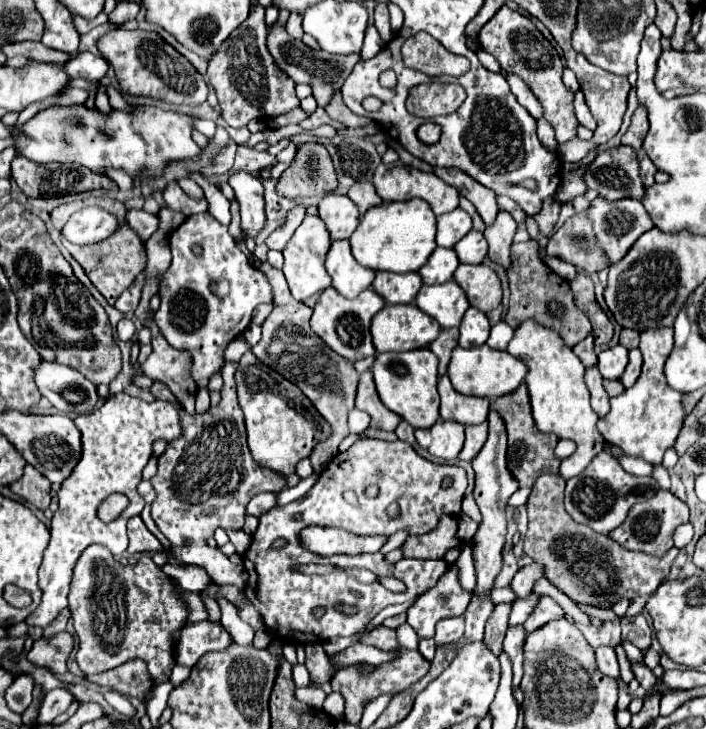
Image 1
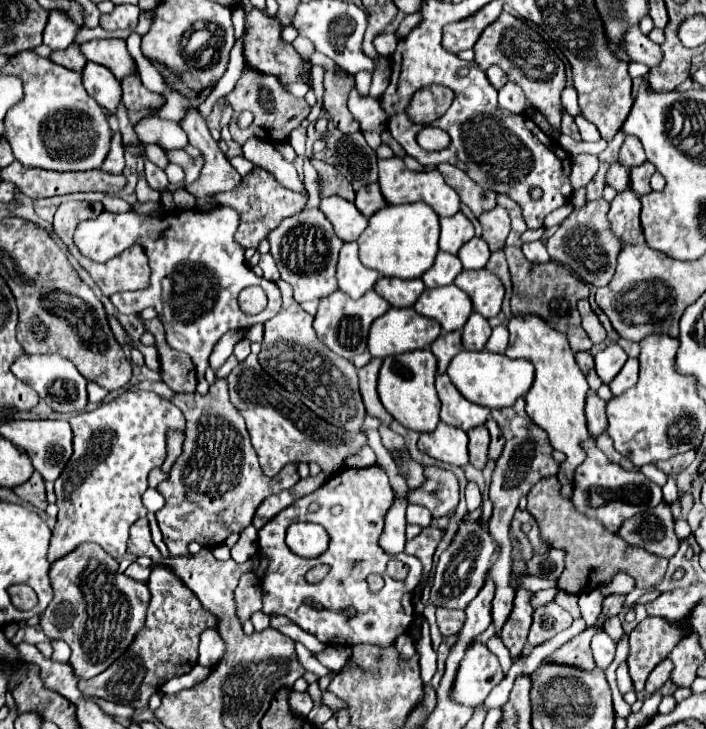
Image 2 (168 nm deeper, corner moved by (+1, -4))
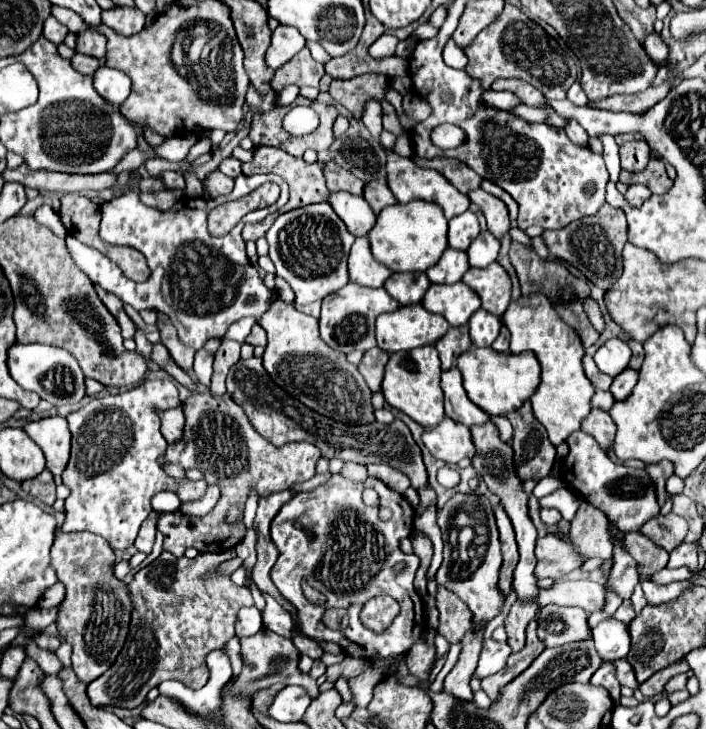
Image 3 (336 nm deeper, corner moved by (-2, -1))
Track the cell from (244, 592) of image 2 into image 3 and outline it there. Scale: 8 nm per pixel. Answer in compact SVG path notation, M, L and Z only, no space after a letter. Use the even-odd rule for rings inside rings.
M163 551L153 563L139 569L133 581L127 585L131 595L131 625L129 635L123 645L123 651L117 655L115 663L95 681L87 685L87 695L95 707L125 707L135 709L145 703L147 693L167 679L183 681L191 689L199 689L207 683L209 671L205 665L205 657L209 651L225 647L225 643L235 635L235 617L241 607L251 607L253 597L247 587L235 585L225 575L215 575L215 567L227 561L227 553L199 553L195 559L175 557Z

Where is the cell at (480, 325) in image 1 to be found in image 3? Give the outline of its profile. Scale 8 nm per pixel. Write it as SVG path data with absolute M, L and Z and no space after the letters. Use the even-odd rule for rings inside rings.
M479 309L469 319L469 329L471 329L471 341L475 347L491 347L491 343L499 335L501 319L487 313L485 309Z

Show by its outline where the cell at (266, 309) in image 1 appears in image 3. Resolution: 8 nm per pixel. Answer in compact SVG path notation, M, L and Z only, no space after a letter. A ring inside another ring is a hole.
M253 325L253 329L251 329L251 333L247 335L247 339L245 339L245 343L249 343L249 345L253 345L253 347L257 347L257 345L261 345L261 347L265 347L265 331L263 331L263 327L261 325Z

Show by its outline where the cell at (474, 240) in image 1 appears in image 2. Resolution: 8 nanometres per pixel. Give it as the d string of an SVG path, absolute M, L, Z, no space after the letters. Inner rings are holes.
M472 238L468 240L460 250L458 250L458 258L462 260L462 266L466 270L480 270L486 266L488 258L490 258L490 250L488 244L482 238Z

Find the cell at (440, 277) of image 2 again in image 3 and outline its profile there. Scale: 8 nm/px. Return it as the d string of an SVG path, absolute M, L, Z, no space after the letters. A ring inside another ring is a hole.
M445 249L441 259L427 269L427 277L431 283L457 283L469 269L467 253L459 249Z

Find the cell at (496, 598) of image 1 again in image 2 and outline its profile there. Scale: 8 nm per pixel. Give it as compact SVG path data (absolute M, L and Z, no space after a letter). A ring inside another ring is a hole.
M525 576L519 579L512 578L512 587L516 590L518 587L524 587L532 592L548 589L557 586L557 580L548 580L541 576Z

